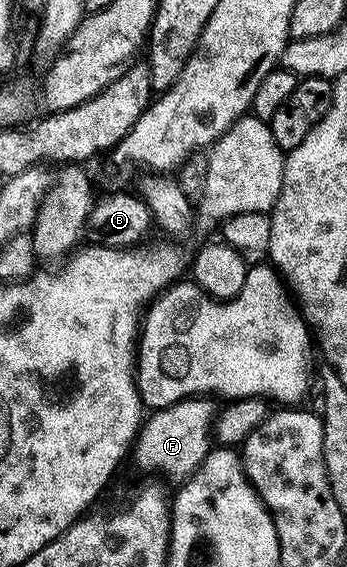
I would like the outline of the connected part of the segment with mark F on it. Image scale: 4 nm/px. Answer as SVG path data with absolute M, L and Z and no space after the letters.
M211 396L187 397L170 407L153 409L145 416L134 442L134 457L148 469L165 473L175 483L193 477L214 448L213 425L218 405Z

